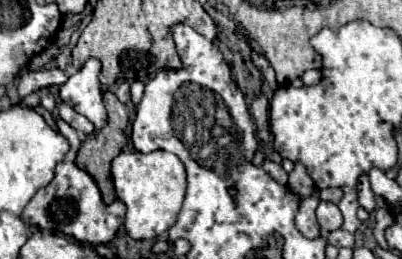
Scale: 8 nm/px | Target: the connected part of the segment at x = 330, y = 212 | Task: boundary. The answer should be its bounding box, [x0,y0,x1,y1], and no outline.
[316,202,342,232]

